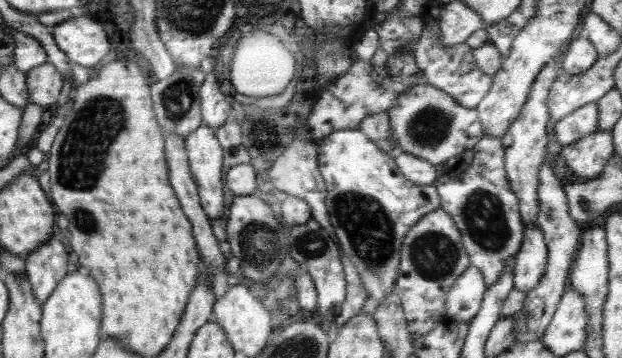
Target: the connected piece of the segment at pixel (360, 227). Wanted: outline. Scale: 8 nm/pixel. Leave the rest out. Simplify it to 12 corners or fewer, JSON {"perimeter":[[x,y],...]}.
{"perimeter":[[359,129],[317,140],[329,220],[363,288],[394,292],[441,207]]}

